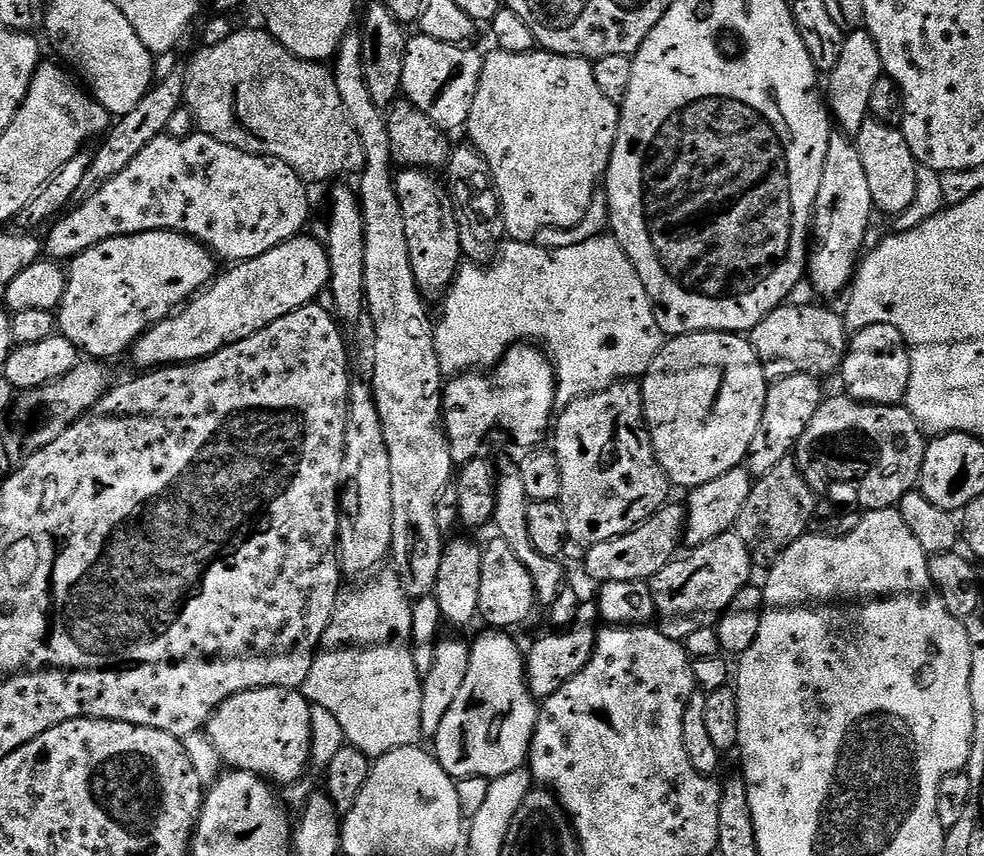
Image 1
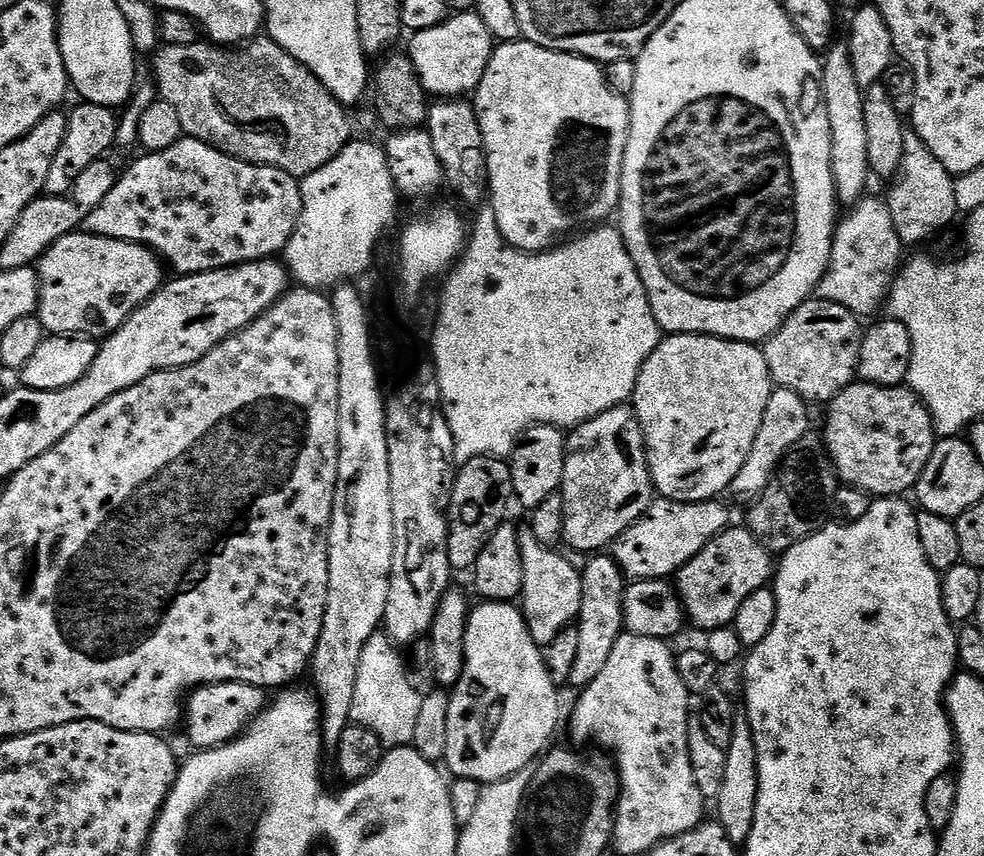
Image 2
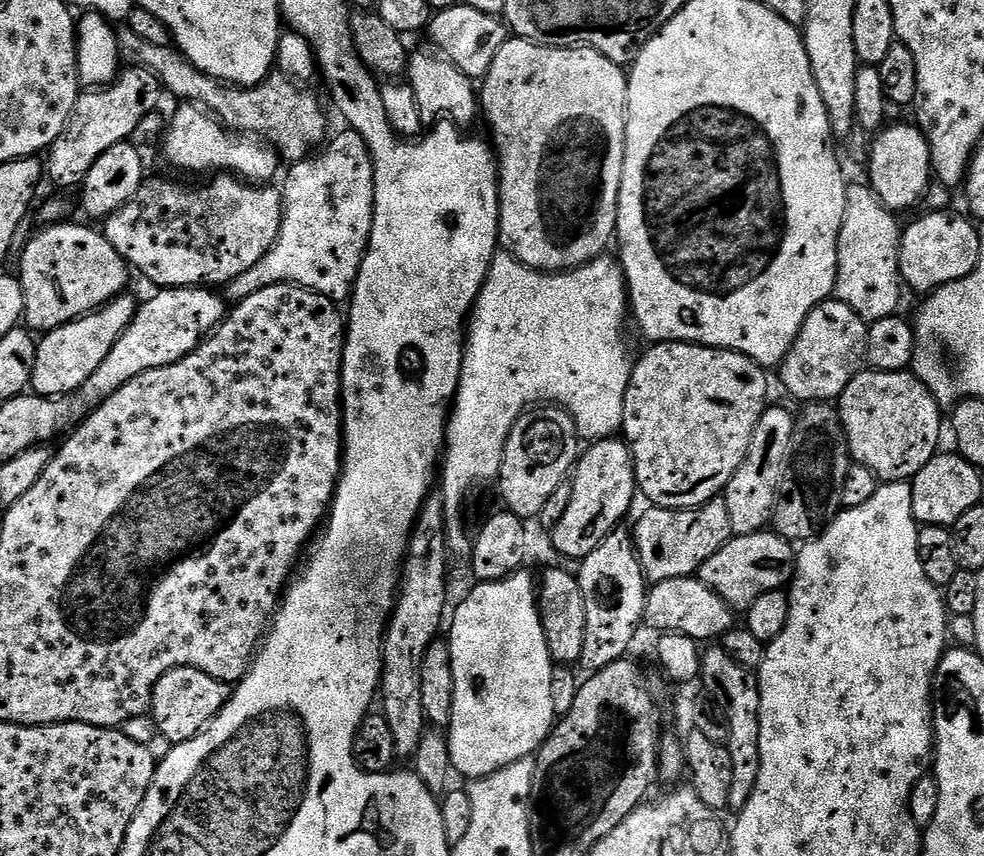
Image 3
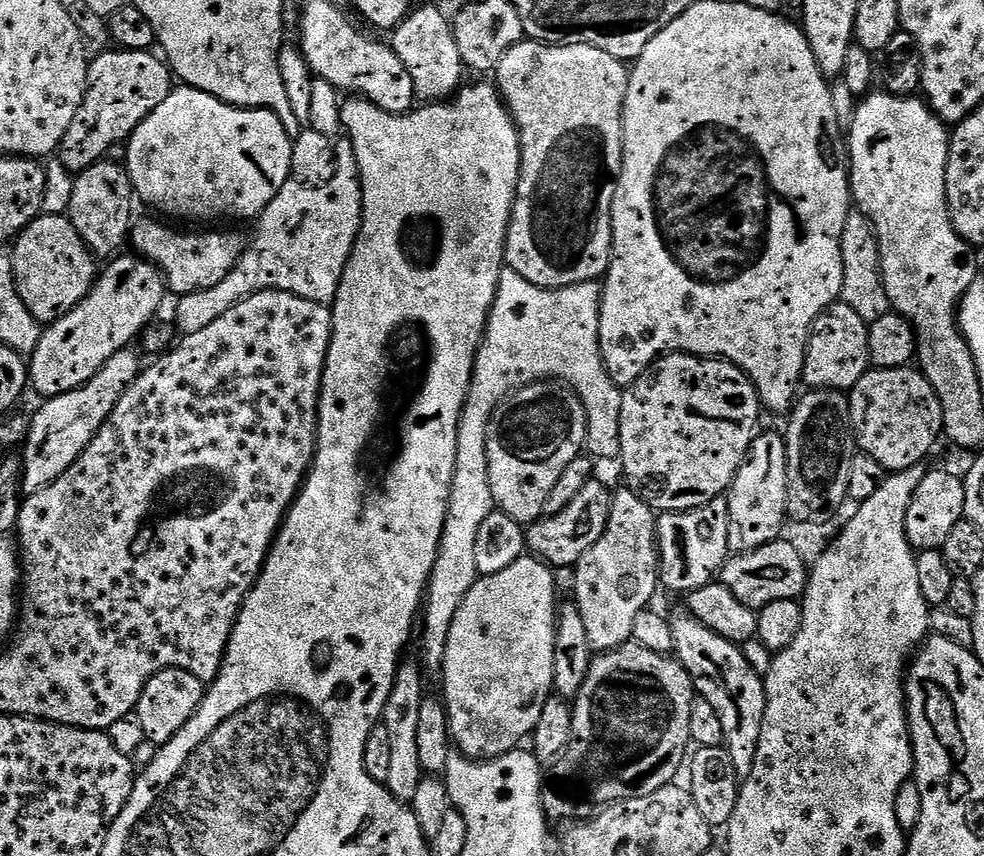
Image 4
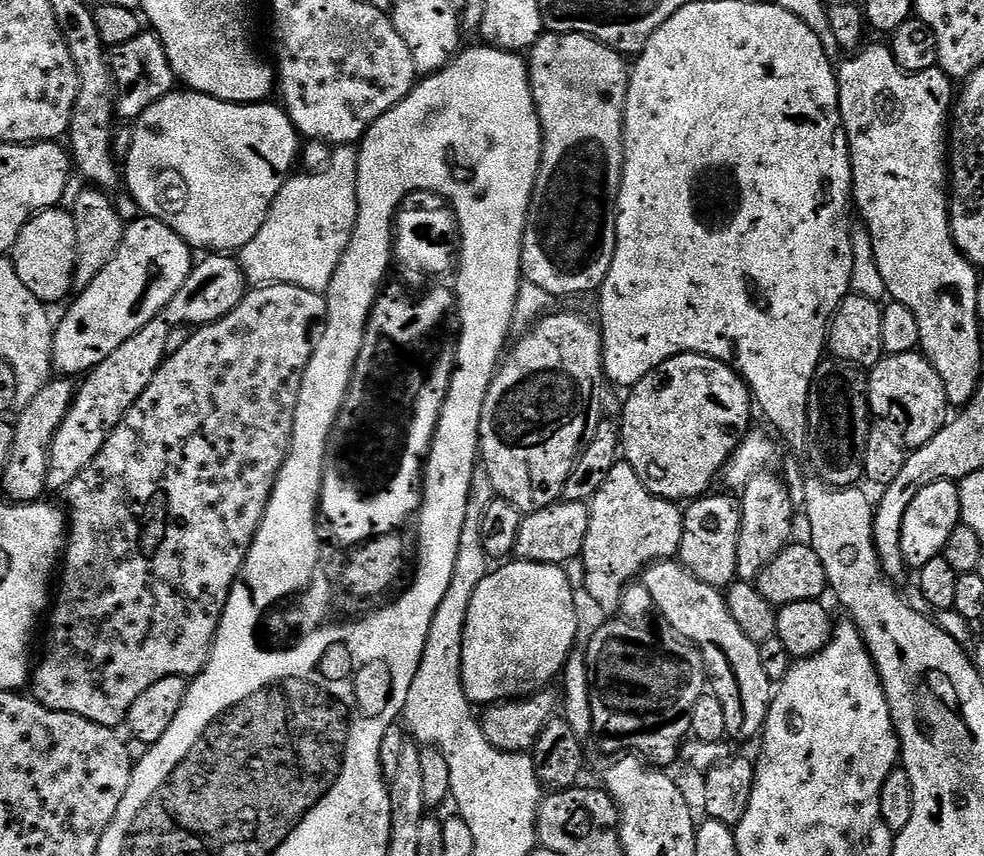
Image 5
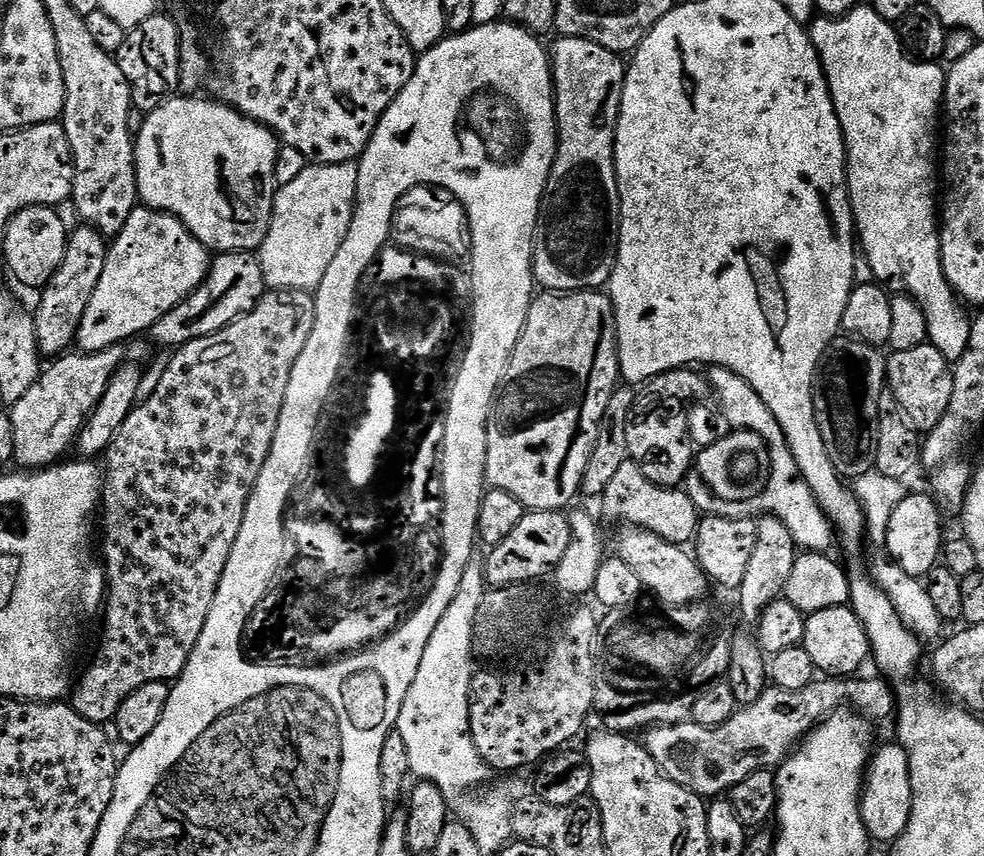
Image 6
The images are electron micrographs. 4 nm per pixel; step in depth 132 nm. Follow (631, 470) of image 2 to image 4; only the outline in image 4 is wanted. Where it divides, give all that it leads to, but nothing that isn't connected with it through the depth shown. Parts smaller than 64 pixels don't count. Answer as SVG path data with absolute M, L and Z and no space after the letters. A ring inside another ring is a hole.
M594 478L582 490L578 490L578 498L566 506L556 516L541 519L527 529L528 548L531 549L539 559L547 562L553 569L560 567L575 566L580 561L580 556L602 538L606 530L606 522L610 518L612 509L613 489L599 484L599 479Z

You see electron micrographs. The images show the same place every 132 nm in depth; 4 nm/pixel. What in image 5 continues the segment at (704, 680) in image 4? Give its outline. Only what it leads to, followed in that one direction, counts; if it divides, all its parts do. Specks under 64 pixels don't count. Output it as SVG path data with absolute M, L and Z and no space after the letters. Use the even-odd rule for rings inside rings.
M675 559L649 564L642 573L642 583L650 590L655 611L661 612L665 622L700 651L699 659L706 669L711 695L722 702L726 714L728 736L736 740L752 740L755 736L757 739L768 720L774 684L762 671L762 658L758 658L760 645L742 634L742 626L738 626L734 614L730 614L725 593L694 578L694 574Z

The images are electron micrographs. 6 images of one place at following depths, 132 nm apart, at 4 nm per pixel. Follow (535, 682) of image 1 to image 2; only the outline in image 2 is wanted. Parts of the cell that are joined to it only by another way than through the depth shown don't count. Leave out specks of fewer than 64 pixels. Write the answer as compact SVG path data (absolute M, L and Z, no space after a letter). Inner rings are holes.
M596 554L588 561L588 565L582 571L584 578L584 597L582 598L582 610L580 611L580 618L578 621L578 659L574 662L574 670L570 670L570 684L571 687L576 687L576 690L583 690L587 688L590 682L594 682L594 678L598 678L598 674L602 674L602 670L606 667L606 662L610 662L610 652L614 650L614 644L618 642L618 638L625 631L624 627L624 589L626 587L626 577L624 571L616 564L611 555Z

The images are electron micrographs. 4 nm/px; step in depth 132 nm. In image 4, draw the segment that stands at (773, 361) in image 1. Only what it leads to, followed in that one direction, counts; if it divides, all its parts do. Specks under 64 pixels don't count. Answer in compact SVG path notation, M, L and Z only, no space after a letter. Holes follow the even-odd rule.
M837 302L812 323L812 333L808 336L806 358L804 359L803 383L809 389L834 388L851 390L869 371L868 326L858 311L850 305Z

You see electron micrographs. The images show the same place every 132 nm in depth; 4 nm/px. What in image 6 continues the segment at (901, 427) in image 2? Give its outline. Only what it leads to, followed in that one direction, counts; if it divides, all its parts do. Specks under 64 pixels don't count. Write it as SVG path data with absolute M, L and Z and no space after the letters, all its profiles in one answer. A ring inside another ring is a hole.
M933 344L914 346L914 350L892 352L887 357L888 378L887 391L896 399L901 413L908 417L912 427L921 434L926 434L942 422L942 414L946 414L946 406L950 406L950 393L954 390L952 377L953 365Z

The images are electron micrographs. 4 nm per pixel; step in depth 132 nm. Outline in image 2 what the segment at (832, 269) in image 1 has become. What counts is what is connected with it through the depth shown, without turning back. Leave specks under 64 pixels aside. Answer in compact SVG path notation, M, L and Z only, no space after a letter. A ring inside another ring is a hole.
M836 42L822 56L820 69L820 85L824 91L824 105L826 106L826 118L830 118L830 162L832 163L832 177L836 194L841 205L853 206L859 203L865 195L868 180L870 181L870 169L868 167L868 155L866 154L866 114L864 113L865 89L858 86L858 80L854 78L854 66L850 62L850 50L847 43Z

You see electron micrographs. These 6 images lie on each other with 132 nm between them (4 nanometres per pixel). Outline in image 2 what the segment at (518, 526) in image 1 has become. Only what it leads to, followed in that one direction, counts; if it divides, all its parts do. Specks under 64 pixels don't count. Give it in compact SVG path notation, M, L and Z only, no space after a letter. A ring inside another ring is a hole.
M531 527L518 531L520 547L520 595L518 607L524 613L524 621L534 642L547 646L562 634L562 630L573 627L579 621L584 597L582 572L570 566L556 548L547 548L534 538Z

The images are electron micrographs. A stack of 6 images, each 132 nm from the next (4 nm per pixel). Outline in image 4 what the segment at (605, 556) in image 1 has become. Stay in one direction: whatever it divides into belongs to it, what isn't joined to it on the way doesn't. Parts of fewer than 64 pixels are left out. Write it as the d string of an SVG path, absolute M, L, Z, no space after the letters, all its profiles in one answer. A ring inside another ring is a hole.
M727 495L714 498L694 510L661 512L656 518L656 542L660 550L660 579L672 592L687 594L713 583L728 559L730 514Z

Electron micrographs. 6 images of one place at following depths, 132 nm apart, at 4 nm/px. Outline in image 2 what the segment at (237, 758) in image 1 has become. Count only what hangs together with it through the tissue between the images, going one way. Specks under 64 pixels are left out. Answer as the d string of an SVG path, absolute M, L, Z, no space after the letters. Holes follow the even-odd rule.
M226 682L225 684L207 684L204 688L195 689L186 700L186 739L193 749L207 750L221 748L236 737L244 735L252 721L266 707L265 689L250 686L242 682Z

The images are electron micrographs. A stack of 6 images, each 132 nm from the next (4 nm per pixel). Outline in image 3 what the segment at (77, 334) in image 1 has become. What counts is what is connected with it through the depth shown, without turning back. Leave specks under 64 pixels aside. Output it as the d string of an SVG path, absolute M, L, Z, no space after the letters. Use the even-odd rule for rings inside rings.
M72 223L53 224L37 231L18 256L18 261L20 261L18 279L24 295L22 320L33 333L53 332L54 329L61 328L72 320L89 316L91 312L109 304L115 296L121 295L127 289L124 287L128 284L129 266L120 257L118 250L110 246L103 231L96 229L95 232L92 228L83 228L80 224Z

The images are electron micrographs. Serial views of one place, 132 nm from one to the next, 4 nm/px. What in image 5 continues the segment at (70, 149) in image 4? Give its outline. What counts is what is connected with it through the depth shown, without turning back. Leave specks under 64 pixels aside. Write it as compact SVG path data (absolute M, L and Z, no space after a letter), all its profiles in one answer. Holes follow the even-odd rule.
M144 30L140 36L131 38L130 42L125 42L117 48L111 49L110 63L112 65L112 79L116 82L119 89L116 98L116 114L121 121L129 120L135 122L151 104L158 102L162 97L167 96L174 88L174 77L172 67L166 58L166 50L162 46L162 42L158 39L155 32Z

